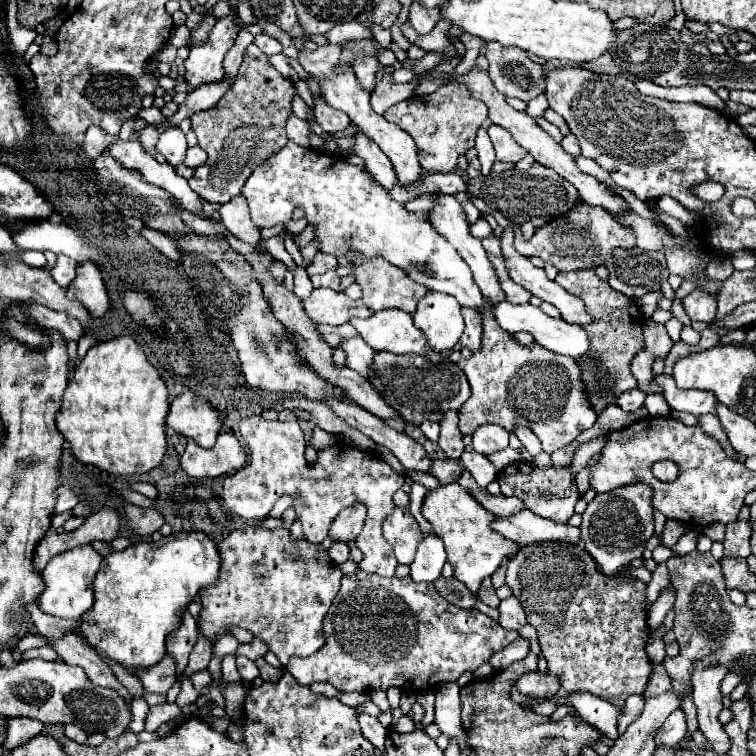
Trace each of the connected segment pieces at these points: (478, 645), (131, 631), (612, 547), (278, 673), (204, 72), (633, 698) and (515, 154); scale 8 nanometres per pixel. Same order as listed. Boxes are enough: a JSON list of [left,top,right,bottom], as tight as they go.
[[290,573,518,693],[82,531,220,667],[580,483,654,577],[254,659,282,681],[184,9,240,91],[618,695,644,735],[488,125,526,163]]

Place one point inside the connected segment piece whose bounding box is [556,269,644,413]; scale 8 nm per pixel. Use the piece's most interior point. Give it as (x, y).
(615, 335)

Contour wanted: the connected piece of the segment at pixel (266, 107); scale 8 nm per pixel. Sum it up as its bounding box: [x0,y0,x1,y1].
[188,45,294,205]

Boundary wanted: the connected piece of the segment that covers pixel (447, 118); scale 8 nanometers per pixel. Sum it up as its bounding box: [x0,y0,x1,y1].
[384,81,488,173]

